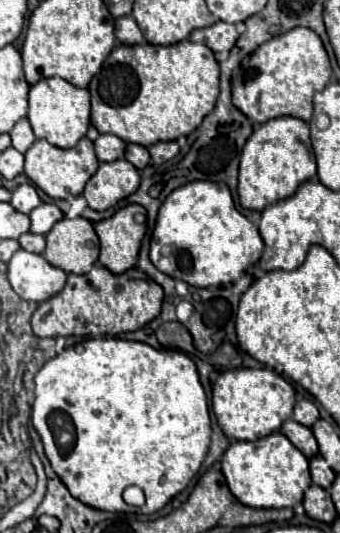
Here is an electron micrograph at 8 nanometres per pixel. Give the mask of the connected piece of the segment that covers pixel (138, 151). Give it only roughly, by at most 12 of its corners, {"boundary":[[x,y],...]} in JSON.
{"boundary":[[126,145],[126,159],[144,169],[150,165],[150,153],[146,147]]}

